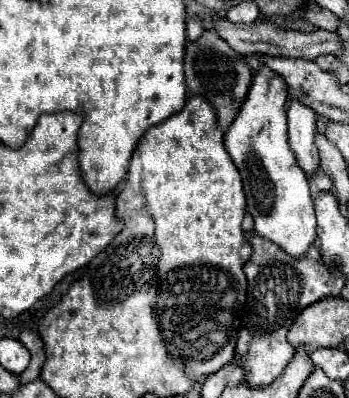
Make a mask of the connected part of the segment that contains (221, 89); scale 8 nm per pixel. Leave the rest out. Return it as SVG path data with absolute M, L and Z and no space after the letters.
M208 29L196 43L188 43L184 57L184 71L188 89L192 93L206 97L218 113L218 125L222 129L228 129L252 85L252 73L248 71L248 65L244 65L240 53L236 53L224 39L220 39L214 29Z

